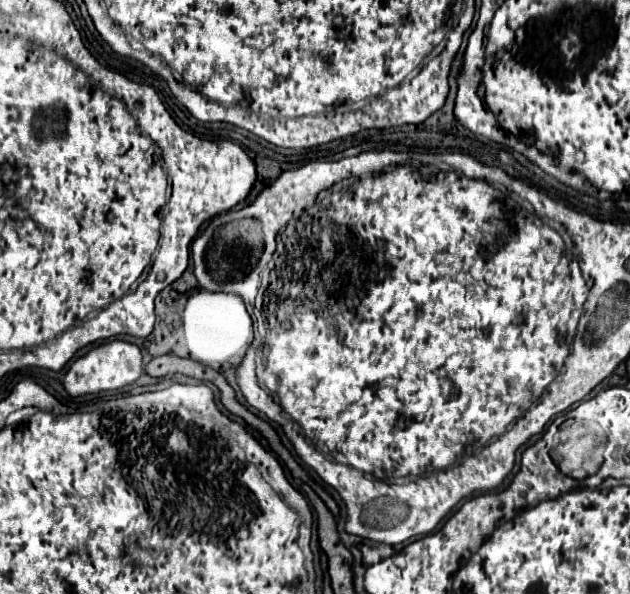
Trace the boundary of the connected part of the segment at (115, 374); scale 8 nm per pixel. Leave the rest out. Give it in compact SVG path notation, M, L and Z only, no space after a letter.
M110 340L110 342L104 342L96 348L92 348L90 352L80 356L70 366L70 370L64 376L64 388L68 390L70 396L94 394L94 392L102 392L102 390L116 390L116 388L136 382L144 374L142 366L144 366L142 350L136 344L124 342L124 340Z

